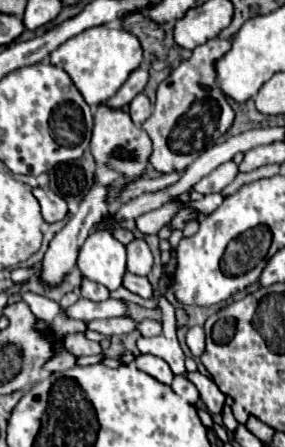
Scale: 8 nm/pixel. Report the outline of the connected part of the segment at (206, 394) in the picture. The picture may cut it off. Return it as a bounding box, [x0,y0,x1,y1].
[186,371,226,415]

